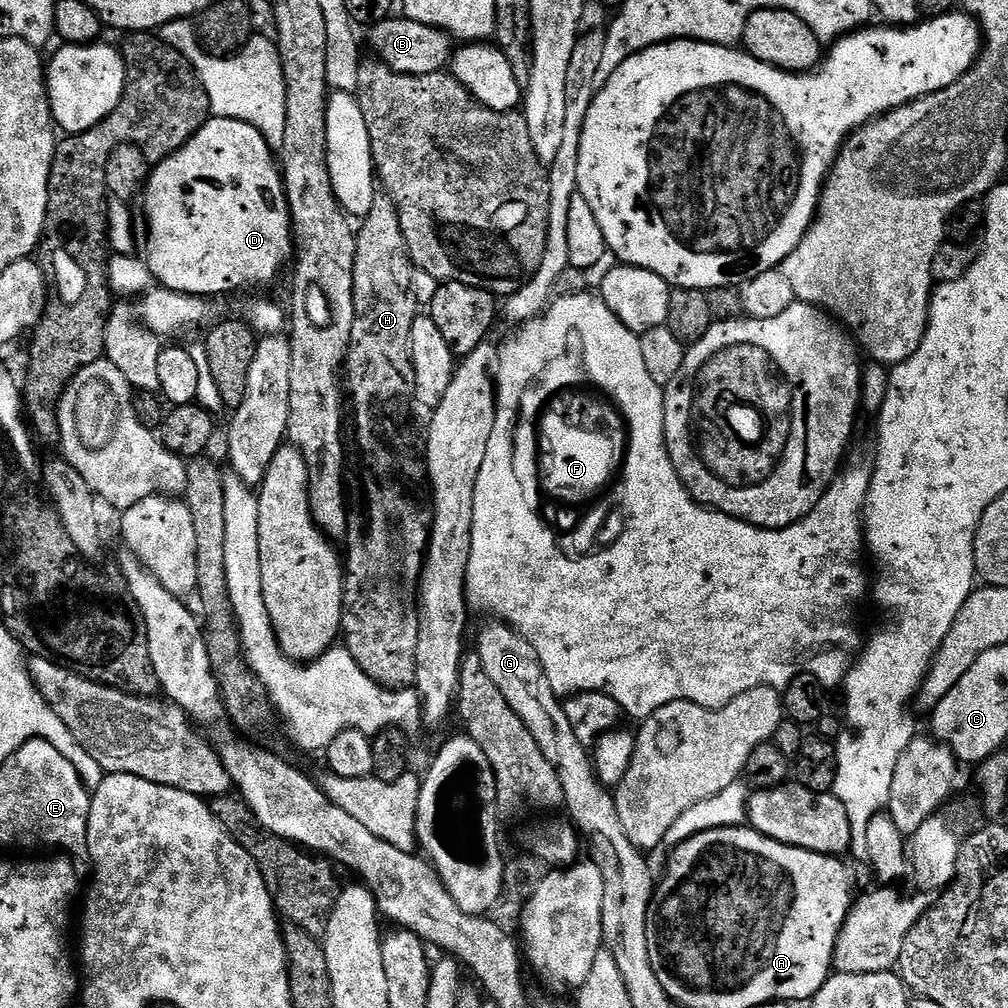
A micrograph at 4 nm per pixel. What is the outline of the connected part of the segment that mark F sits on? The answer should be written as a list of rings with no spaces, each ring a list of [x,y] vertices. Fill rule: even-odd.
[[[575,294],[571,296],[561,296],[553,299],[548,307],[544,309],[542,315],[535,319],[529,320],[527,324],[519,325],[516,340],[508,340],[498,352],[498,388],[508,401],[501,403],[498,408],[499,415],[504,416],[508,420],[512,420],[512,424],[516,429],[512,432],[512,440],[508,440],[501,446],[500,452],[488,451],[486,454],[486,462],[482,462],[482,470],[478,470],[478,482],[474,486],[474,526],[472,527],[472,541],[470,542],[470,562],[468,563],[468,579],[466,581],[466,596],[473,605],[476,604],[480,608],[485,608],[488,612],[493,612],[493,617],[503,618],[511,627],[526,640],[532,641],[536,646],[536,653],[540,659],[540,665],[544,667],[546,678],[550,682],[550,686],[556,691],[556,695],[561,698],[576,695],[577,692],[601,692],[610,698],[614,698],[614,702],[618,702],[621,713],[625,717],[633,716],[636,722],[644,721],[647,716],[654,714],[654,710],[658,710],[662,706],[666,706],[670,702],[694,702],[703,708],[720,708],[723,704],[729,704],[734,698],[738,698],[738,694],[746,694],[746,690],[754,690],[758,686],[770,686],[783,690],[786,685],[795,676],[801,676],[802,673],[810,674],[816,679],[819,684],[824,685],[825,689],[832,690],[832,687],[843,685],[844,676],[852,667],[861,647],[862,636],[860,640],[860,632],[856,629],[856,607],[860,604],[860,599],[864,596],[864,591],[869,591],[870,580],[864,577],[864,572],[859,568],[860,551],[865,551],[864,543],[864,526],[862,523],[862,513],[864,511],[864,496],[868,493],[869,483],[872,481],[871,467],[856,464],[853,468],[845,467],[843,471],[833,480],[831,486],[826,490],[826,494],[822,494],[822,498],[818,502],[818,506],[814,506],[814,510],[810,510],[810,514],[806,514],[797,524],[791,524],[788,528],[770,528],[761,530],[755,528],[753,524],[747,524],[744,520],[736,520],[732,516],[727,516],[721,512],[713,512],[712,509],[704,507],[703,504],[697,504],[694,497],[684,488],[684,483],[678,478],[678,474],[674,470],[674,466],[670,462],[670,454],[666,447],[666,438],[664,437],[664,388],[658,382],[654,382],[654,378],[650,378],[650,374],[646,374],[646,362],[642,359],[642,346],[640,345],[640,336],[635,332],[631,332],[626,325],[623,324],[615,316],[613,312],[605,306],[604,301],[599,295],[582,296],[583,294]],[[568,332],[580,332],[580,352],[562,352],[562,354],[548,354],[548,344],[552,344],[552,348],[568,348]]]

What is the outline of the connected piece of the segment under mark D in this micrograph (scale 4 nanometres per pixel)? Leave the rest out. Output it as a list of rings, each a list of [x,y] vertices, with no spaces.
[[[217,116],[209,118],[185,144],[170,158],[166,158],[151,169],[147,187],[142,193],[144,212],[148,215],[148,264],[147,271],[152,273],[153,281],[161,288],[172,292],[185,292],[188,296],[217,298],[223,292],[236,292],[239,288],[256,288],[259,284],[272,284],[276,275],[284,268],[284,263],[294,256],[292,243],[292,218],[288,215],[288,205],[284,198],[284,177],[280,175],[277,157],[274,150],[262,138],[262,134],[254,126],[246,122],[238,122],[230,118]]]

